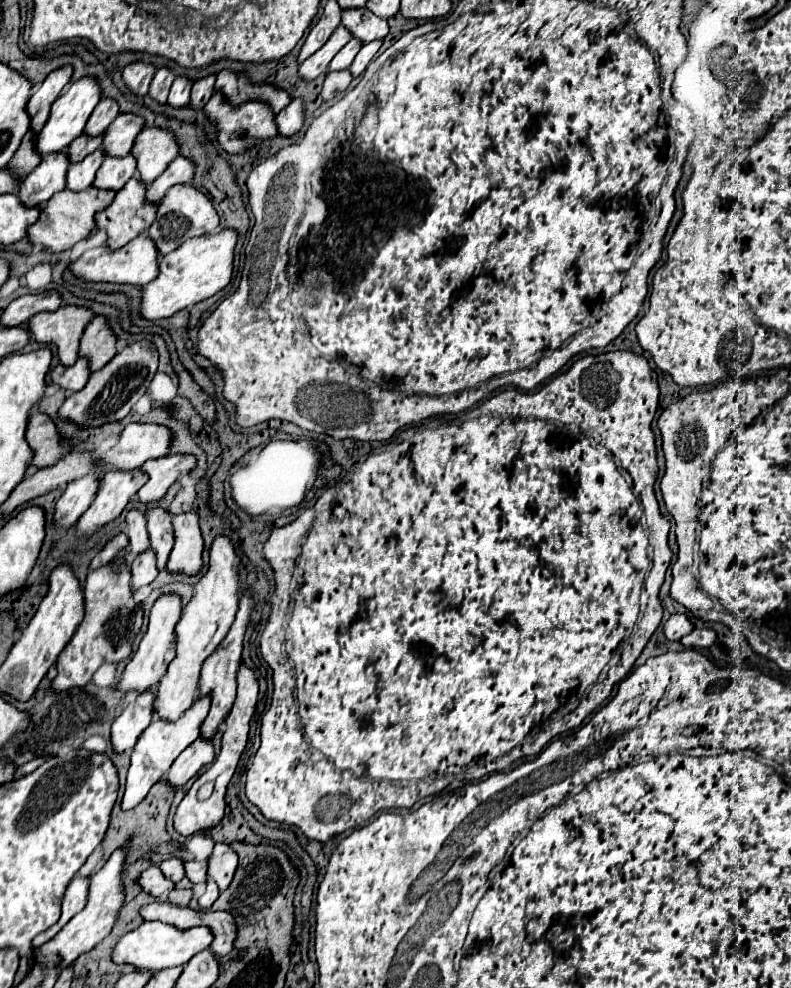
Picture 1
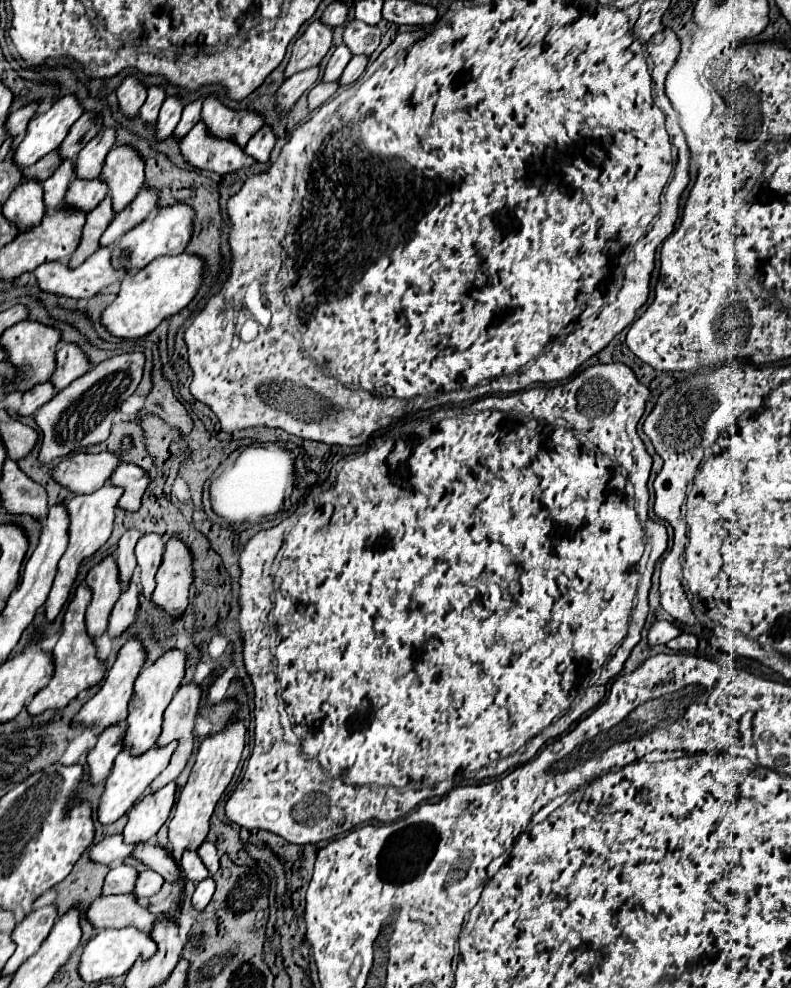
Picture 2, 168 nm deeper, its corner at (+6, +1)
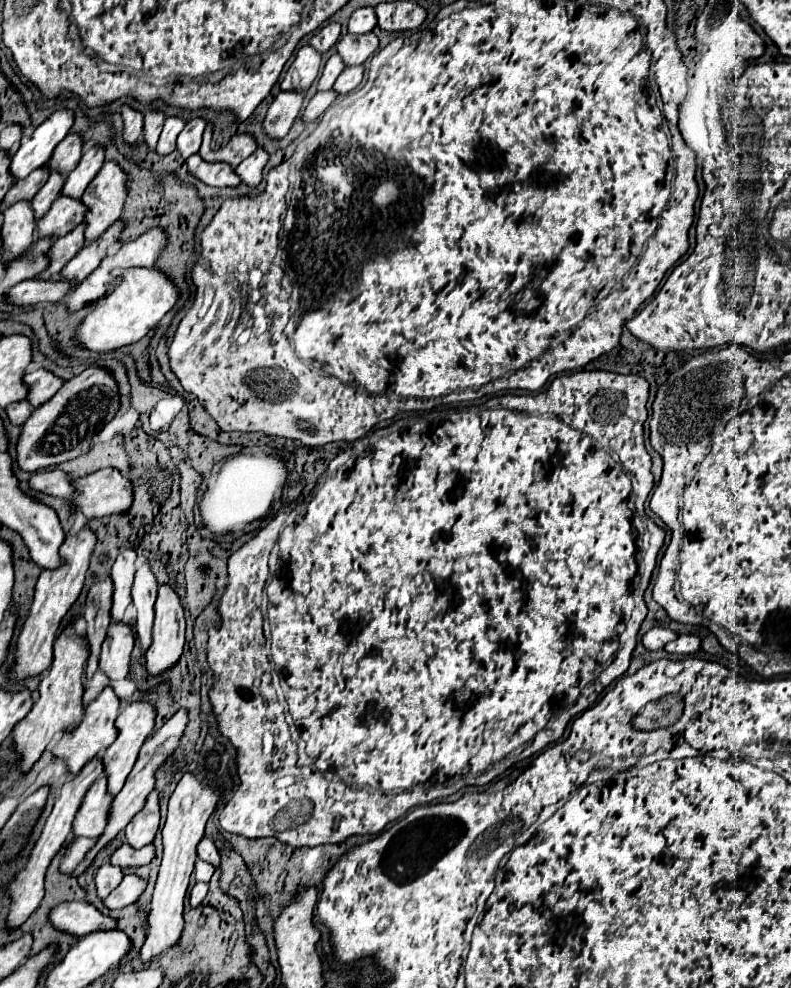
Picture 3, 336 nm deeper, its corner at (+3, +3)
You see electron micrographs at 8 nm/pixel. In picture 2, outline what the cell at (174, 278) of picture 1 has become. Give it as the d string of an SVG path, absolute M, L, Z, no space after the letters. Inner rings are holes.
M182 253L178 257L158 257L142 271L130 273L122 279L118 297L102 313L102 323L116 337L138 339L156 329L164 319L184 309L196 297L204 279L204 263L194 255Z

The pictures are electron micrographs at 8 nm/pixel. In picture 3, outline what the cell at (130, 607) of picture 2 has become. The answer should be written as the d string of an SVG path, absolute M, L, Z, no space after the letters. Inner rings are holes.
M111 623L107 639L103 641L101 657L99 657L99 667L109 681L127 677L133 643L135 643L135 637L127 623Z

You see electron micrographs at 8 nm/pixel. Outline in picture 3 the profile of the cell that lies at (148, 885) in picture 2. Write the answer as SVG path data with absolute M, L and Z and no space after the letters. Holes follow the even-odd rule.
M125 875L121 885L117 885L117 889L113 889L113 893L109 893L109 897L103 899L103 905L107 909L123 909L125 905L131 905L137 901L137 897L145 891L145 881L137 875Z

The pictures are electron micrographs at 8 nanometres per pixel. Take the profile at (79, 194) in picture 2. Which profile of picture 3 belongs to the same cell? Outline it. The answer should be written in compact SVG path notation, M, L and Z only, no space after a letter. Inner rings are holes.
M57 197L51 209L37 221L37 239L41 237L63 237L73 231L85 215L85 205L69 197Z

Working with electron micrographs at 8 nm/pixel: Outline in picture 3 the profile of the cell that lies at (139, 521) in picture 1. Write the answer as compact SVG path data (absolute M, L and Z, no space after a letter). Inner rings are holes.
M127 549L123 551L113 569L111 569L111 579L113 579L113 607L111 607L111 619L113 621L123 621L123 613L127 605L131 603L131 585L135 577L135 551Z

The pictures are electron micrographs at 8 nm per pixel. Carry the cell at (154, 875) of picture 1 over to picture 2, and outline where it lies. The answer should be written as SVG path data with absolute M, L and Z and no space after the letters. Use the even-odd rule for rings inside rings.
M130 865L114 867L104 881L102 895L120 895L120 893L134 893L134 883L138 879L138 871Z

